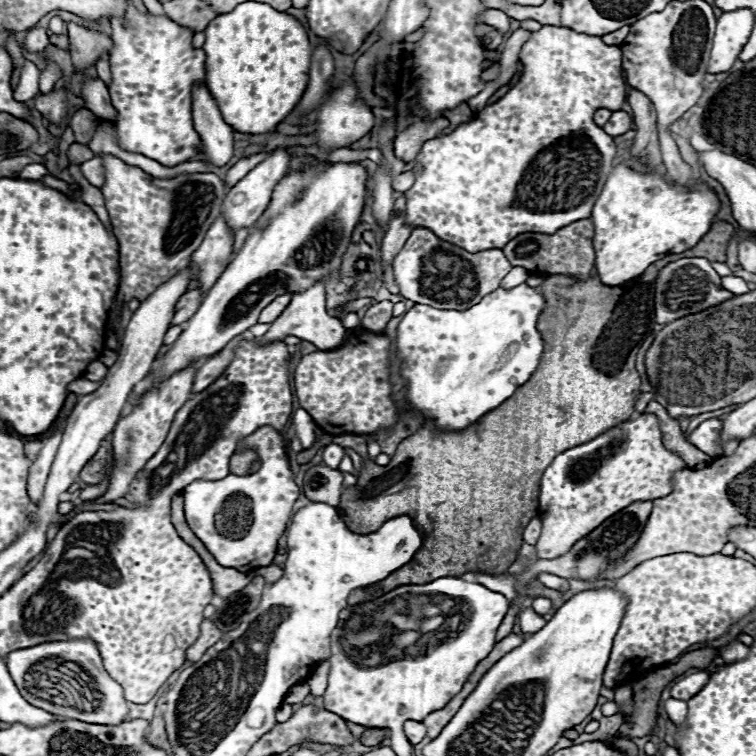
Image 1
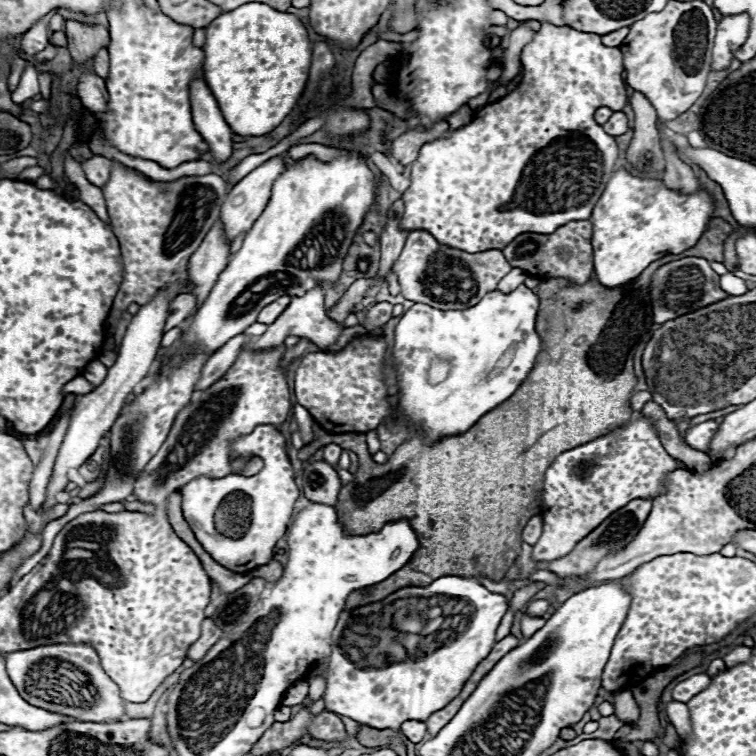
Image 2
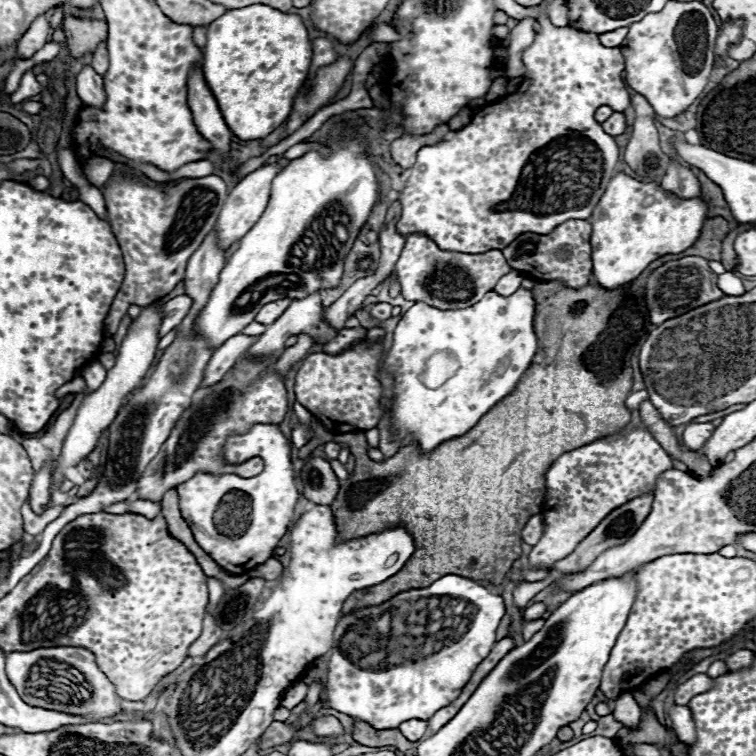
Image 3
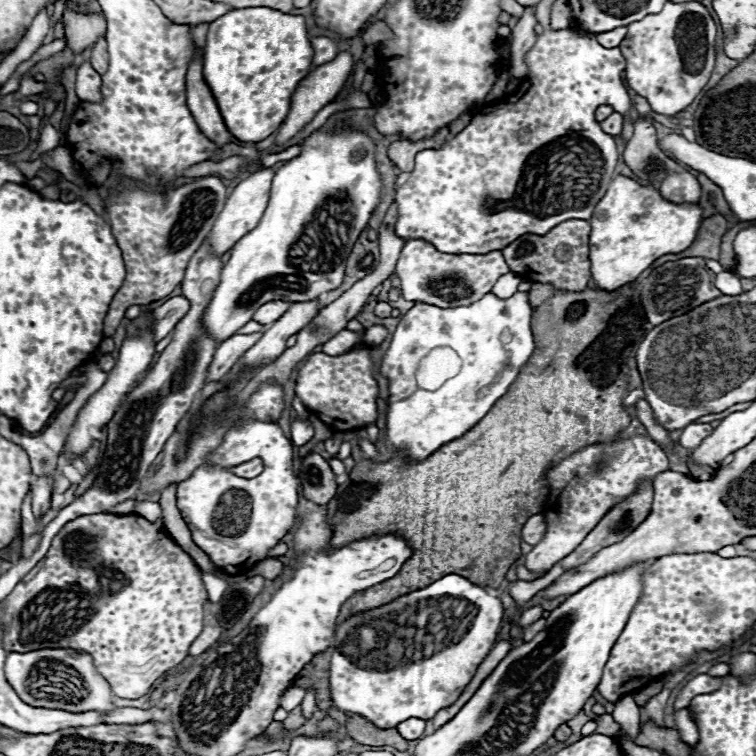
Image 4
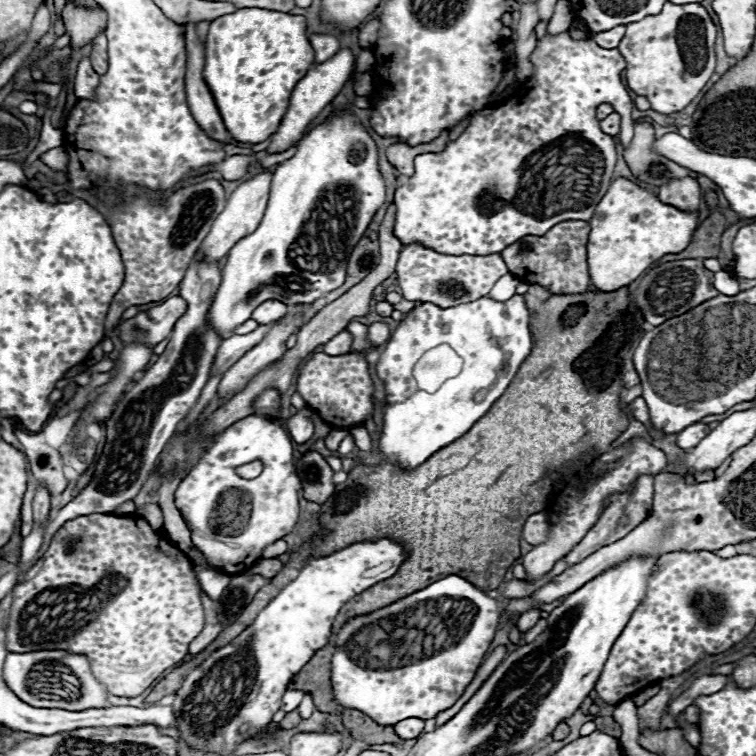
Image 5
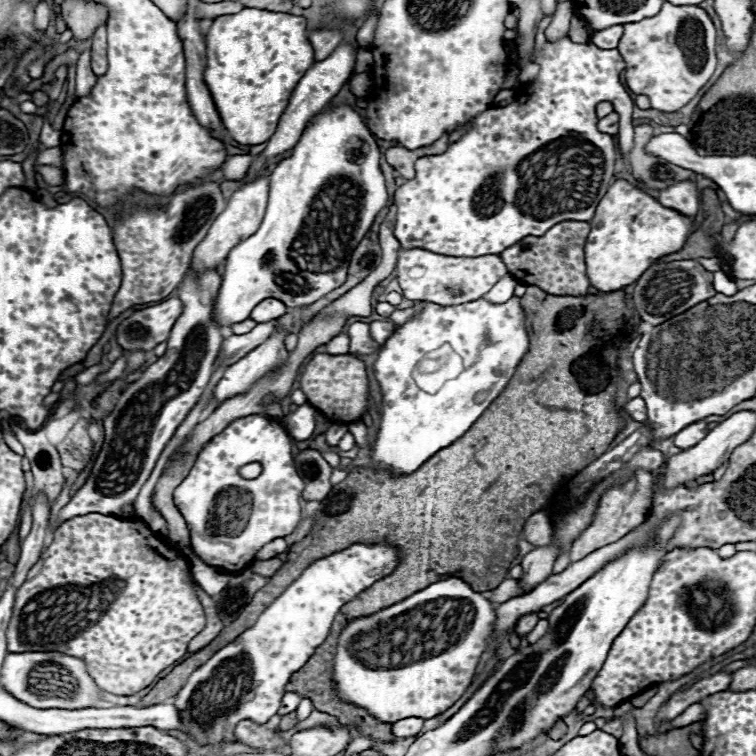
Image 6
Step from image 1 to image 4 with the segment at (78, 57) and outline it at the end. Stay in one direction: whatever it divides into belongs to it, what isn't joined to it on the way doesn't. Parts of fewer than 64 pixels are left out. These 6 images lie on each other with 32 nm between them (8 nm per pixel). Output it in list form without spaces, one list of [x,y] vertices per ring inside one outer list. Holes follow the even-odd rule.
[[[66,8],[62,22],[66,28],[68,48],[72,52],[82,52],[84,48],[94,46],[94,42],[106,32],[104,14],[84,14],[84,12],[74,12],[72,8]]]

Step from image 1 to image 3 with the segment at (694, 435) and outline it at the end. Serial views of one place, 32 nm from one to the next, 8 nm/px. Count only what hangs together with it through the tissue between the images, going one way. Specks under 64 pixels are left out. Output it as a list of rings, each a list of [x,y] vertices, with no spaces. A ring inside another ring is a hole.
[[[704,422],[704,424],[688,424],[684,434],[682,434],[682,444],[690,450],[698,450],[702,448],[702,444],[712,436],[714,424],[712,422]]]

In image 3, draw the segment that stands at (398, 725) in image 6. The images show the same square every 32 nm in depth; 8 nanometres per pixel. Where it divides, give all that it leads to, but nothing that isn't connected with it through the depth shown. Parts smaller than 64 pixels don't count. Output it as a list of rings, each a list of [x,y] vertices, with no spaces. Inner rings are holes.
[[[406,720],[406,722],[402,722],[400,726],[398,726],[398,730],[408,738],[408,740],[412,740],[412,742],[416,742],[416,740],[420,740],[422,736],[424,736],[424,732],[426,732],[426,722],[424,720]]]

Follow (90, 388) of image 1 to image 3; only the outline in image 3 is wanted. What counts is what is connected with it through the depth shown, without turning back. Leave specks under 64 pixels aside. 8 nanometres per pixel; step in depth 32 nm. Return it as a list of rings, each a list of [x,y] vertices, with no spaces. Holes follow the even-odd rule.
[[[81,376],[75,377],[72,381],[67,382],[56,391],[56,396],[62,399],[68,393],[78,393],[86,389],[86,382]]]

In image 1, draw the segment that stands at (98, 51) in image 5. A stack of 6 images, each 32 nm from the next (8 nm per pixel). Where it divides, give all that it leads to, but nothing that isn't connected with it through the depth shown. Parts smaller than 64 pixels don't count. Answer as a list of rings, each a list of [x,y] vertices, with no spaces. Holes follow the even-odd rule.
[[[102,54],[98,60],[96,60],[96,74],[98,74],[98,78],[102,78],[106,84],[110,82],[110,68],[108,68],[108,56],[106,54]]]

